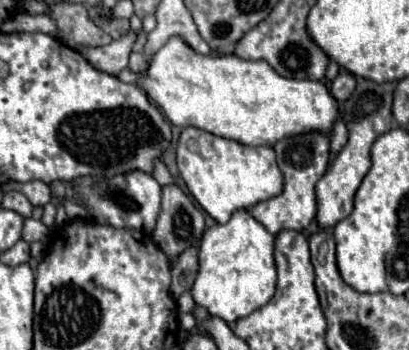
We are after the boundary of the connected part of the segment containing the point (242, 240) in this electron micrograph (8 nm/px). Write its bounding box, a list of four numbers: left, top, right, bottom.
[193,211,277,325]

